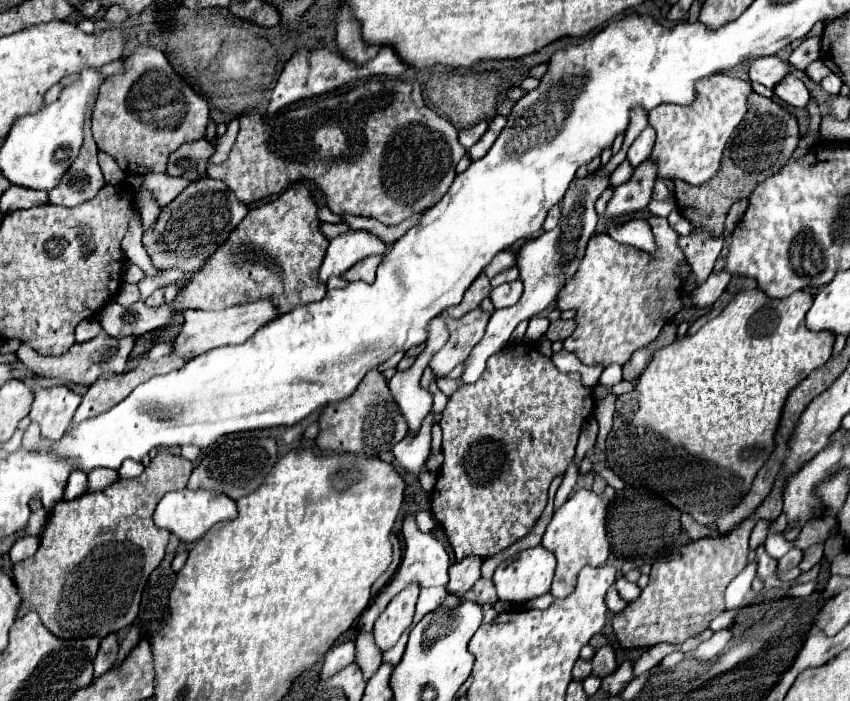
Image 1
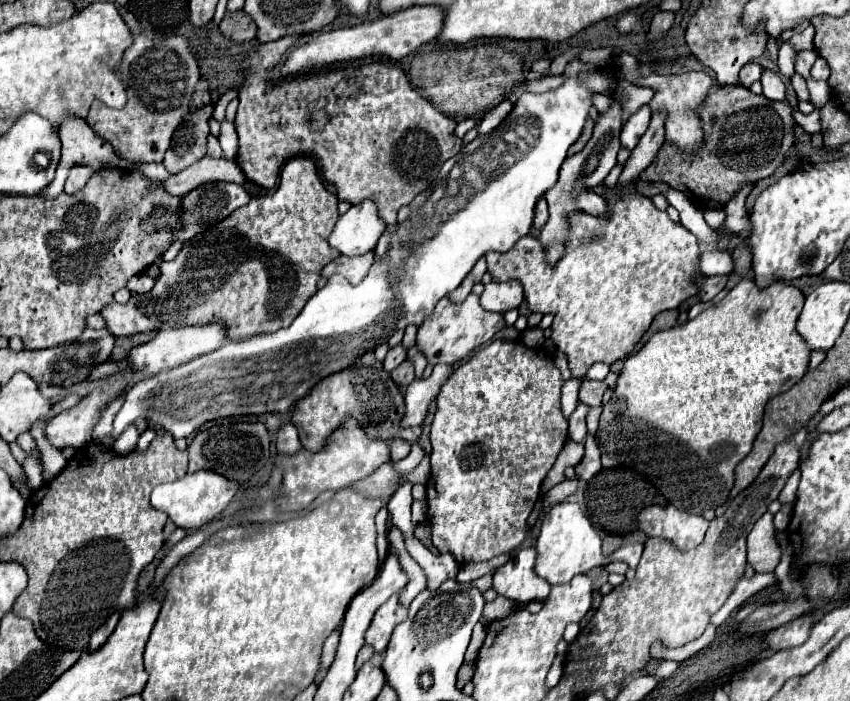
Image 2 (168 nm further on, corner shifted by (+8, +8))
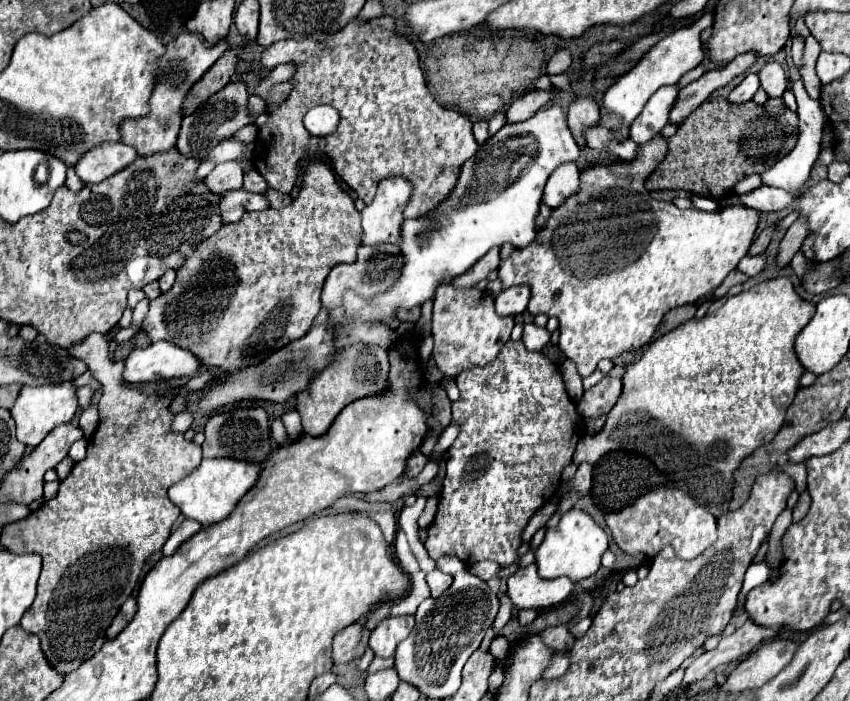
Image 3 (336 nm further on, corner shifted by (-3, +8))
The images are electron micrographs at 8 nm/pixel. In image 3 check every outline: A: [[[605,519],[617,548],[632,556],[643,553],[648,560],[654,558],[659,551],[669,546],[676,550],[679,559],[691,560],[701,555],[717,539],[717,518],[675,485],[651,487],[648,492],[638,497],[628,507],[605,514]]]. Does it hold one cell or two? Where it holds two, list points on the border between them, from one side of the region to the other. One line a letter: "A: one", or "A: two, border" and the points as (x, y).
A: one

